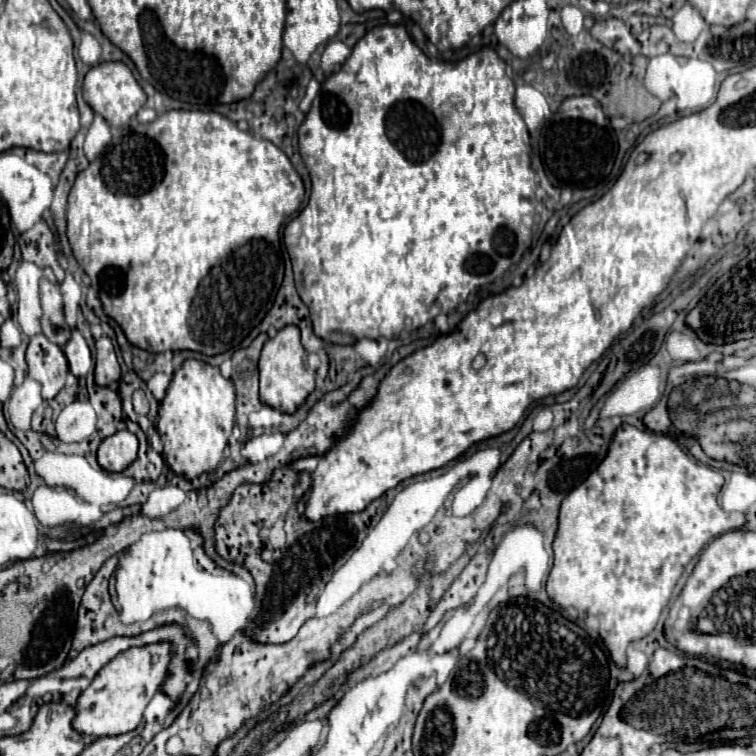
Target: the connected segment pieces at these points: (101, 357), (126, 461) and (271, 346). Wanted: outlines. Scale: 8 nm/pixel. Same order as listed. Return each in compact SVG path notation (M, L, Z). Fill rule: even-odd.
M100 337L96 341L96 385L102 387L116 387L120 379L120 365L112 347L112 341L108 337Z
M118 431L102 441L98 447L98 463L102 469L120 473L124 471L138 453L138 439L130 431Z
M294 325L280 329L274 339L268 339L264 343L258 367L260 367L260 401L282 413L294 413L314 391L314 371L308 367L308 355L300 343L300 333L298 329L294 329Z

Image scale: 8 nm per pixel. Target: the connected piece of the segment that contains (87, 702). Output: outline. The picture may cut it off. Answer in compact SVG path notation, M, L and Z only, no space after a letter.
M168 641L130 647L118 653L106 667L100 669L100 673L92 679L90 687L82 691L82 695L78 697L76 719L72 723L74 729L78 729L82 735L96 735L96 737L134 731L142 721L146 703L164 685L168 677L170 659L172 659L172 643Z

